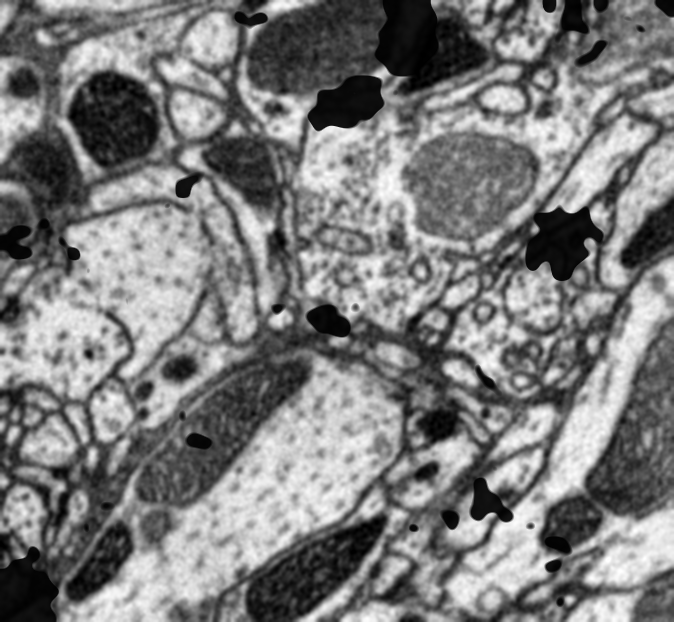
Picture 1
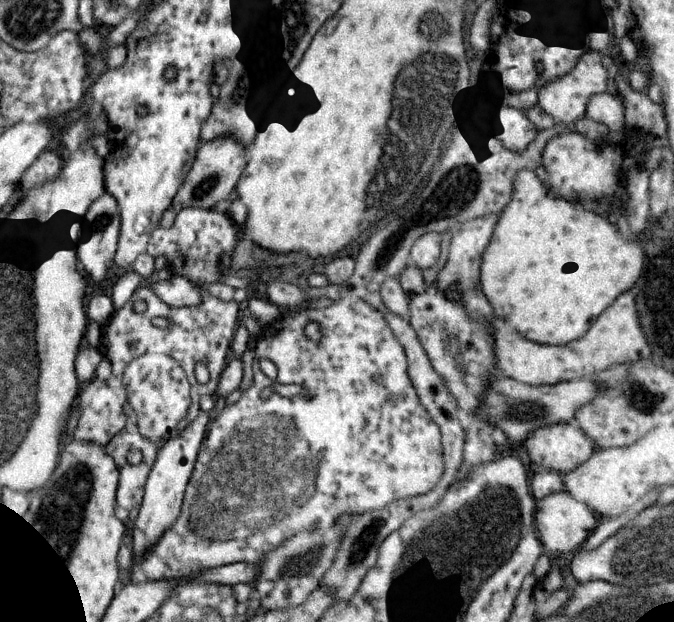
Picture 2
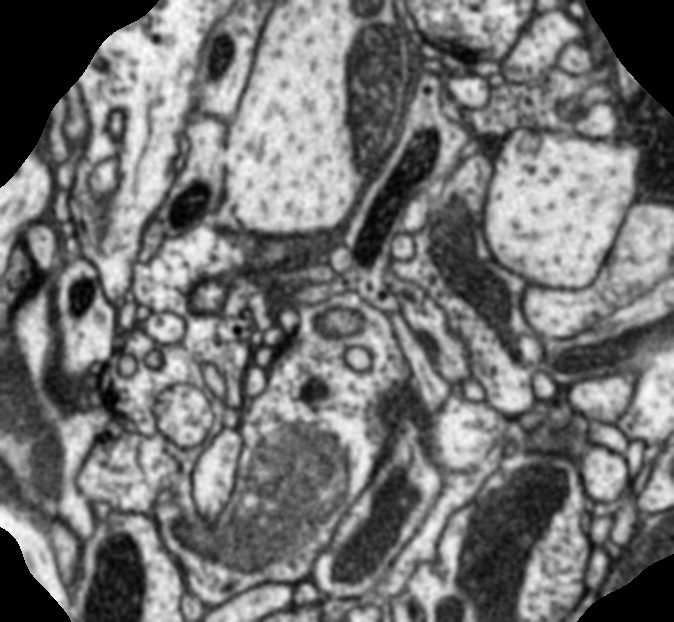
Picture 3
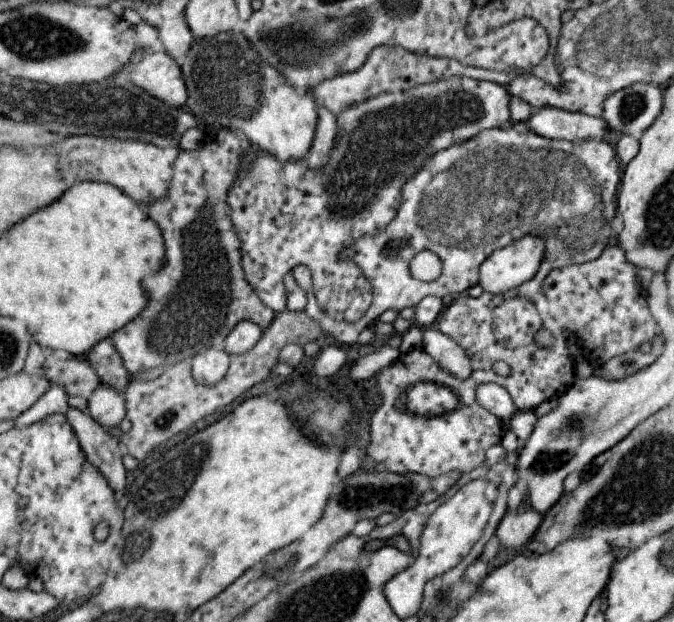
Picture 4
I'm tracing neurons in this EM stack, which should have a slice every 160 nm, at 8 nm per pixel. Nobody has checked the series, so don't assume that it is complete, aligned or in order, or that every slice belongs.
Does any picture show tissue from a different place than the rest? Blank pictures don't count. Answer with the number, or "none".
none

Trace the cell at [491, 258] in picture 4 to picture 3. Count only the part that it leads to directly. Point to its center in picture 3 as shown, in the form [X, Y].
[213, 476]

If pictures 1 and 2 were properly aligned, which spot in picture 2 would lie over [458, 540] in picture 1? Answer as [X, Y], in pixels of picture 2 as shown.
[138, 145]

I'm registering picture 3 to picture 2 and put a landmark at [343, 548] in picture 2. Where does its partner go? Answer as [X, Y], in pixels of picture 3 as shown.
[397, 541]

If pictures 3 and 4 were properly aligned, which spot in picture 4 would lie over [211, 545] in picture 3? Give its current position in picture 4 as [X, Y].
[575, 193]

